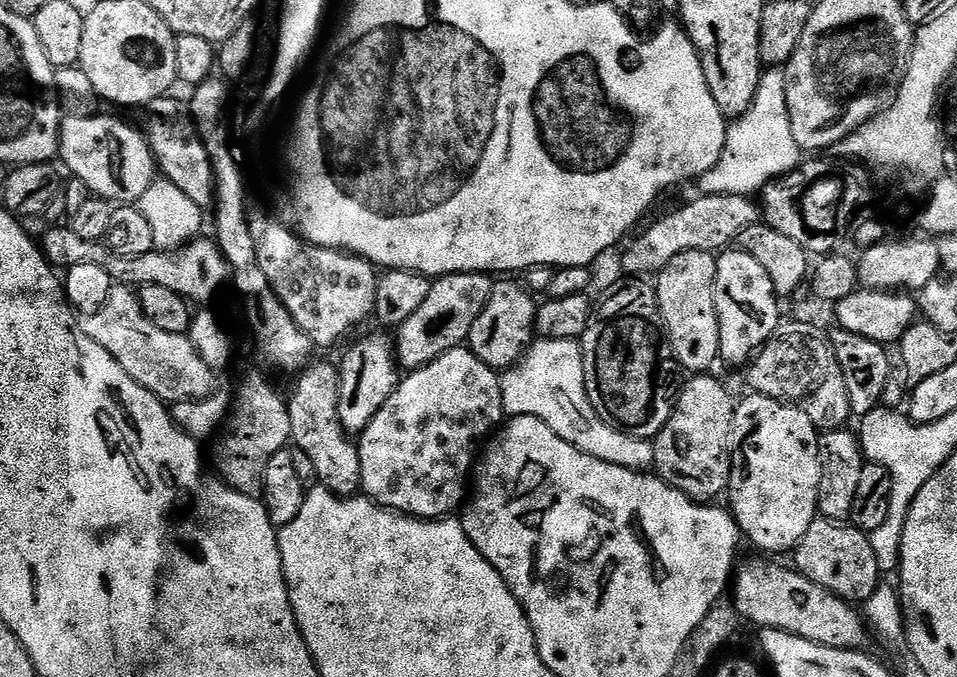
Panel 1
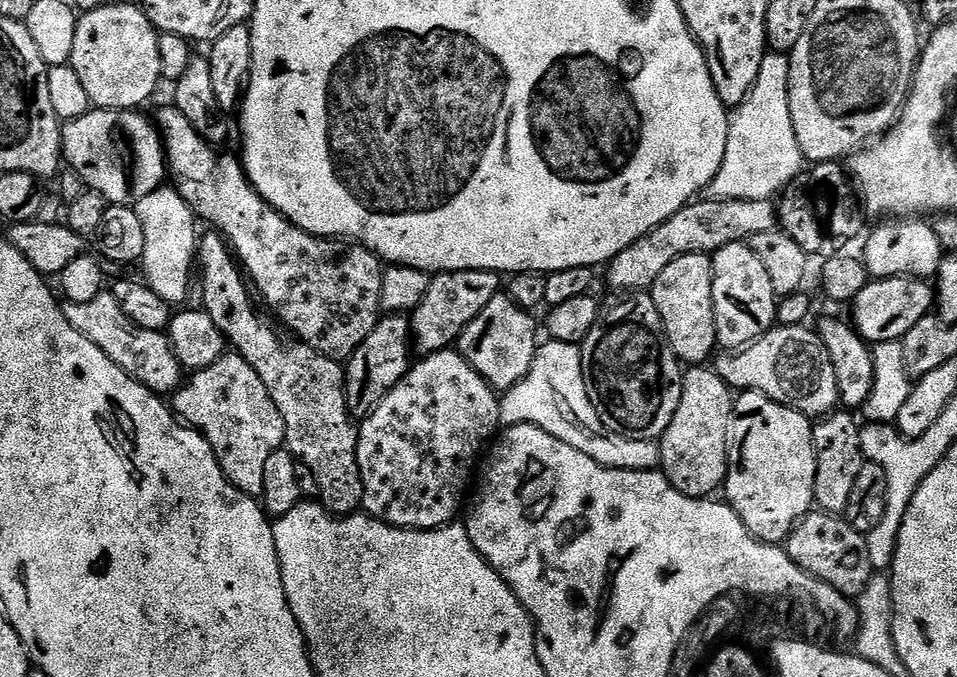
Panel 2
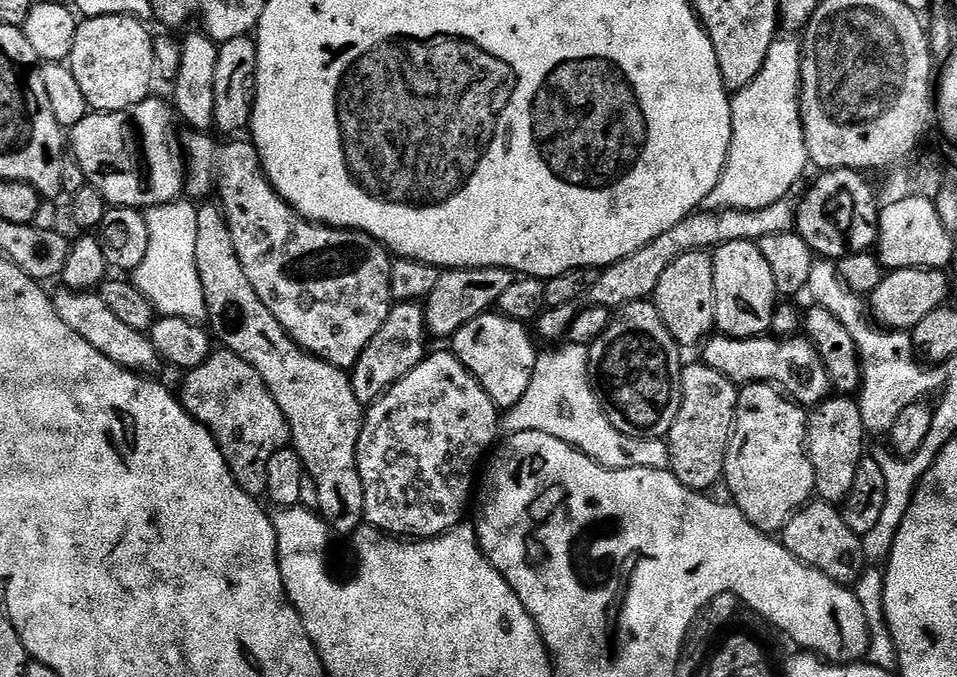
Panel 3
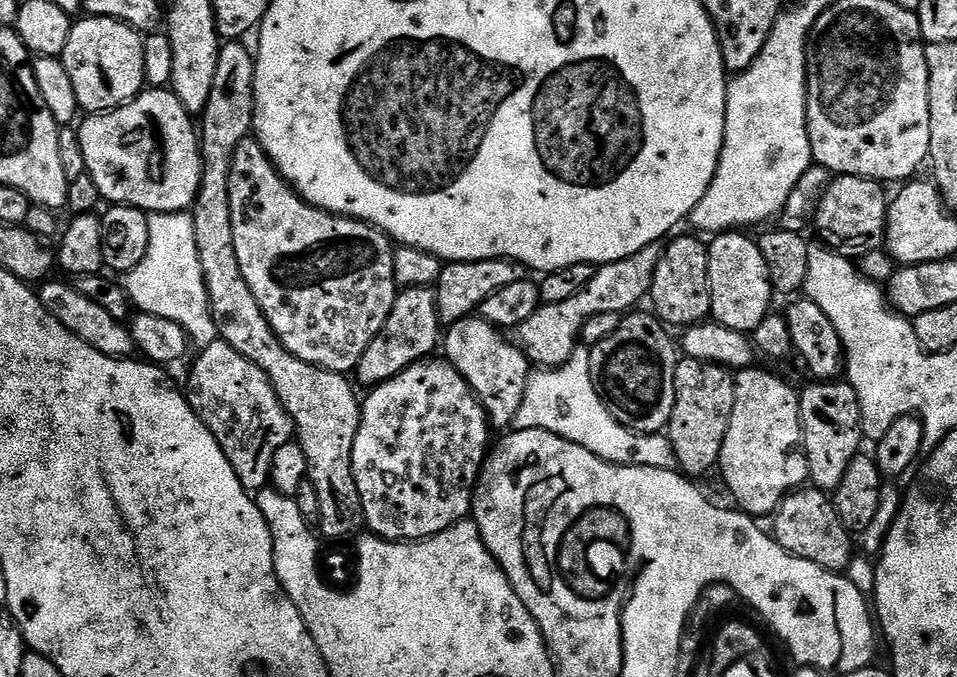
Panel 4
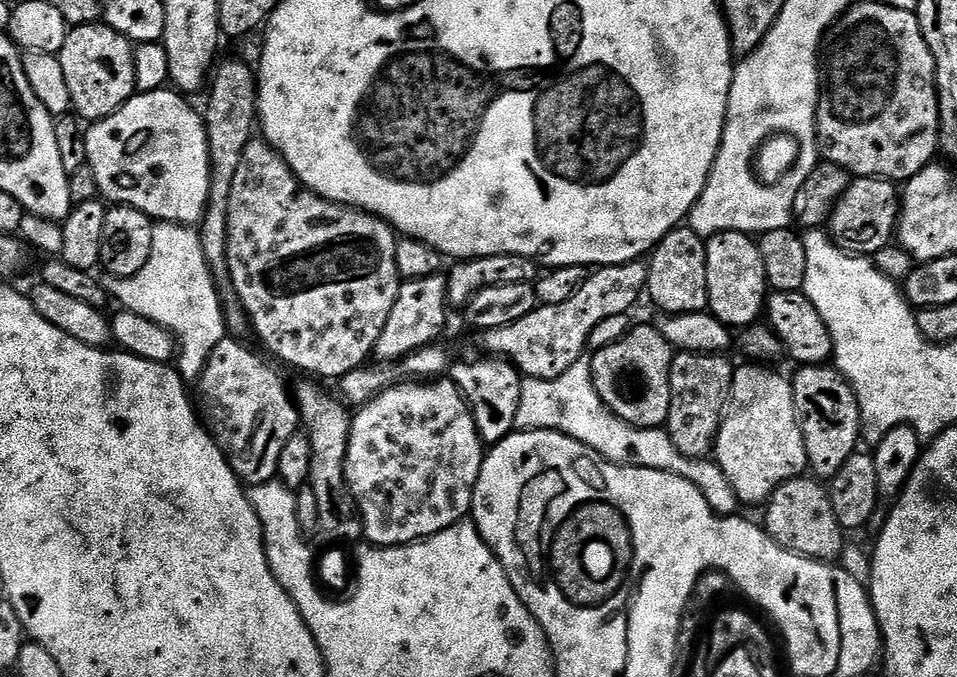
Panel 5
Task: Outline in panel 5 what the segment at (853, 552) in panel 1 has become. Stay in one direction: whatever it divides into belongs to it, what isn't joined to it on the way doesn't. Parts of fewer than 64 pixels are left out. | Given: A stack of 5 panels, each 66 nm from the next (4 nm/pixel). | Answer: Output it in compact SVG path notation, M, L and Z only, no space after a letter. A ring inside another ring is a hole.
M819 479L787 480L778 486L778 490L774 490L763 512L762 527L779 548L785 548L796 556L805 556L807 560L836 562L841 559L846 547L846 530L834 515L834 506L830 506L830 494Z

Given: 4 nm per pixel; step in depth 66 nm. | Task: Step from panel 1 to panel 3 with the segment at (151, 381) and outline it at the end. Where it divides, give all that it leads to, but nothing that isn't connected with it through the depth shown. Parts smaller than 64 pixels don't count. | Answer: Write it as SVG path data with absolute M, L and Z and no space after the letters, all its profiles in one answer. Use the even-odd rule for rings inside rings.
M63 286L57 288L57 292L51 293L52 305L54 310L58 310L58 318L62 318L62 322L66 322L74 334L82 334L82 338L86 338L94 350L106 354L106 358L118 366L141 374L155 373L158 357L151 339L145 333L130 330L130 326L123 324L95 291L75 292Z

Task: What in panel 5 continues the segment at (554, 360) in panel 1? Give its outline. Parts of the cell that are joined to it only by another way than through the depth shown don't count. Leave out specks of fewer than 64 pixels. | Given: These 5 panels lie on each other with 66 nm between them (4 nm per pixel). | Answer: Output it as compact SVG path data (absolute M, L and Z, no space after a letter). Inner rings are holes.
M587 355L578 358L566 374L562 374L553 380L533 380L531 378L524 380L522 394L518 402L518 414L516 415L516 428L520 430L535 430L545 428L551 432L561 432L594 450L599 456L609 460L611 464L620 464L624 468L649 468L650 470L662 470L675 476L681 476L689 480L699 492L702 498L708 500L708 505L715 510L718 516L730 516L737 511L738 501L726 474L722 474L720 465L711 459L691 460L686 458L674 446L674 442L669 438L667 431L663 427L659 428L635 428L633 424L626 423L622 418L618 418L602 402L598 390L592 381L592 362Z

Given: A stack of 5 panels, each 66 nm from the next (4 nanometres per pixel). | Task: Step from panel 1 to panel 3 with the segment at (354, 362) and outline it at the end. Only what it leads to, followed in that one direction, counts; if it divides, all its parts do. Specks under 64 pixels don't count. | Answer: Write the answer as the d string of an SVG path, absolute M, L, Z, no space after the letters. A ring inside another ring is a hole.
M415 300L393 303L386 322L382 322L382 330L370 338L366 350L358 358L358 362L350 370L354 398L365 406L371 406L384 395L388 389L403 378L414 366L424 361L426 349L430 343L428 323L424 317L424 304Z

